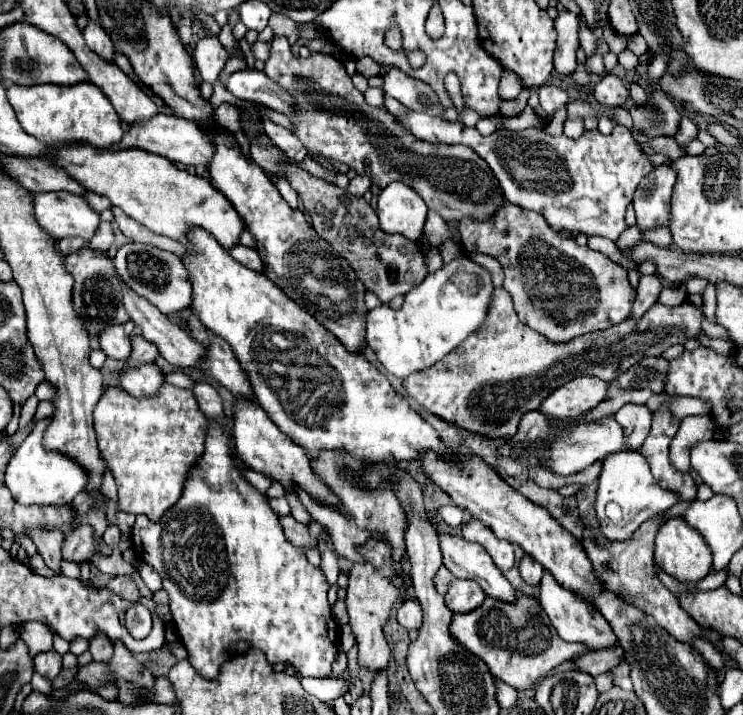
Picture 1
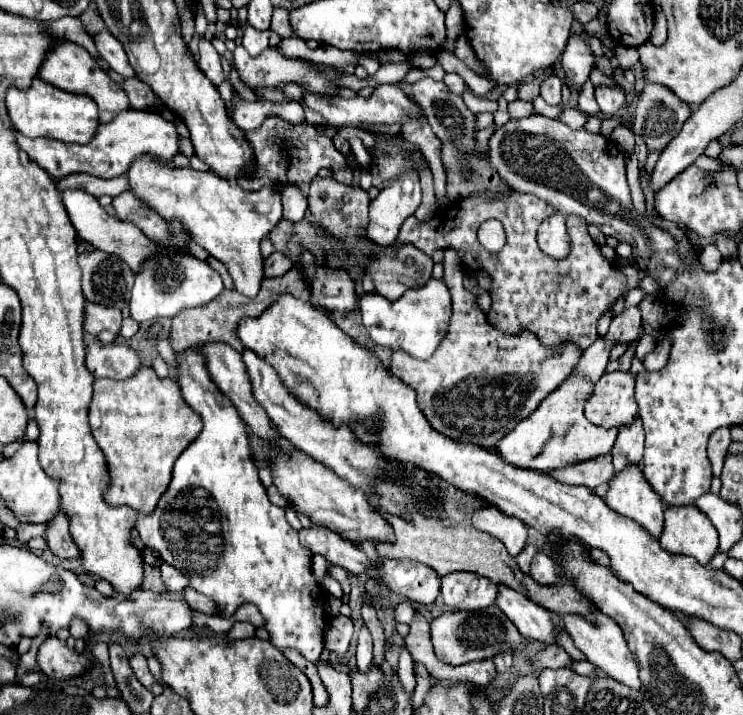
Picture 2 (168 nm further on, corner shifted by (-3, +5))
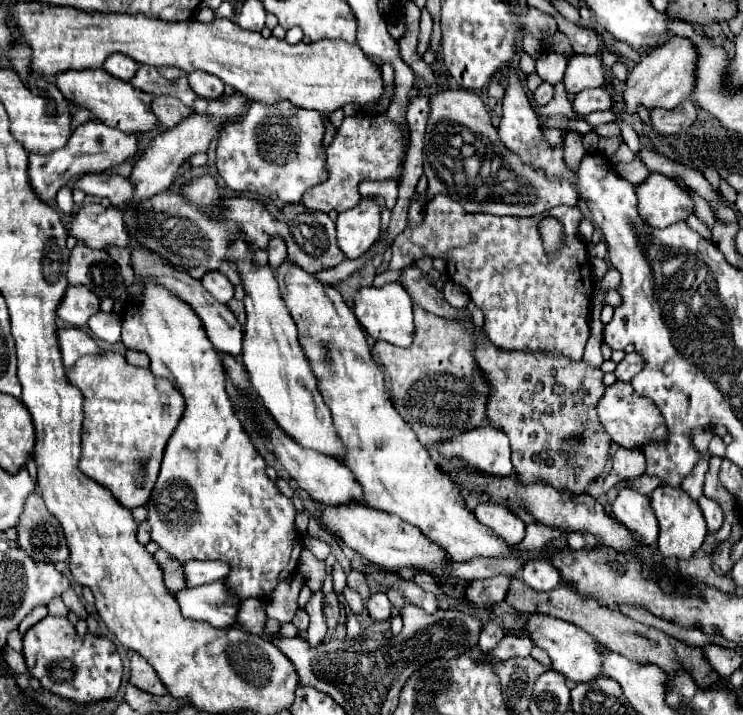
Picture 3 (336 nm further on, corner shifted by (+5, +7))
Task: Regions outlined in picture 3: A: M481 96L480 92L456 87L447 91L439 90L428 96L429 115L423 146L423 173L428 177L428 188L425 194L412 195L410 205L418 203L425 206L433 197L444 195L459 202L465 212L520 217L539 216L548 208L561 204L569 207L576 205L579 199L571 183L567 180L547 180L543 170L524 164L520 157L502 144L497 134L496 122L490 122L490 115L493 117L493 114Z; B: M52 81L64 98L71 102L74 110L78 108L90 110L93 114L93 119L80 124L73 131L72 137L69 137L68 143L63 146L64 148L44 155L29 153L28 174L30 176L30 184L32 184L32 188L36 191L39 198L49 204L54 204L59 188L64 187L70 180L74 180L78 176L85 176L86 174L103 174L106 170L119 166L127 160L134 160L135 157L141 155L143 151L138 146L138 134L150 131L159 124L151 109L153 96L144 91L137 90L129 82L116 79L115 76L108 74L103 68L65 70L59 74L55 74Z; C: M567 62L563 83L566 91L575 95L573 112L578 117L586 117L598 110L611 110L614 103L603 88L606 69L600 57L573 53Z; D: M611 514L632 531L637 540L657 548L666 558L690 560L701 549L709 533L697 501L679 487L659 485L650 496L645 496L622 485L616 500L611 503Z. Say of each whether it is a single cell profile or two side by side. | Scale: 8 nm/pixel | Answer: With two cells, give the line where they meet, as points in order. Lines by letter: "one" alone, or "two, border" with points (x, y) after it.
A: one
B: two, border (93, 119), (99, 119), (107, 125), (117, 127), (121, 131), (138, 133)
C: two, border (602, 87), (588, 87), (575, 95)
D: two, border (649, 496), (651, 508), (658, 525), (655, 546)

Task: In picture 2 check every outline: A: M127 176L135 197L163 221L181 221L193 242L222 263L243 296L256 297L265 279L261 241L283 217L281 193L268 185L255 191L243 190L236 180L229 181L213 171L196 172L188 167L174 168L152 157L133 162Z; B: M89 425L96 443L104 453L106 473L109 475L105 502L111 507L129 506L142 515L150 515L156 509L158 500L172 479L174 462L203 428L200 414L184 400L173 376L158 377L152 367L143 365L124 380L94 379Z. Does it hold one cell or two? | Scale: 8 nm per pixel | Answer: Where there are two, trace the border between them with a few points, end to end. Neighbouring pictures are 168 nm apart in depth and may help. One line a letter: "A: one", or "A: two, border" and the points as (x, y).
A: one
B: one

